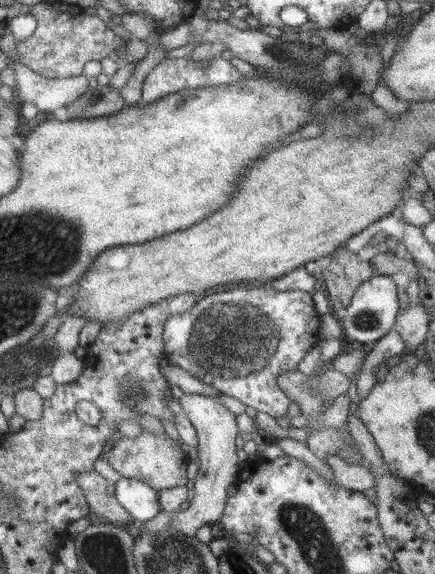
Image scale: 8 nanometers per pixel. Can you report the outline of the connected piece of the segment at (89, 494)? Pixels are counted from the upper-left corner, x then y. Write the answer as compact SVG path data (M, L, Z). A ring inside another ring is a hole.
M91 470L87 474L79 474L75 481L79 483L93 517L103 518L105 522L114 525L136 524L127 510L119 505L119 501L105 493L109 481L99 473Z

